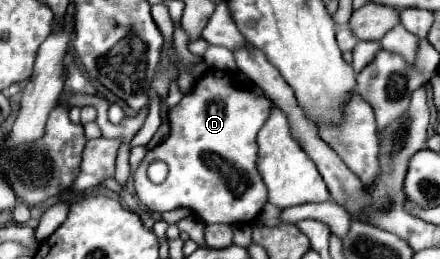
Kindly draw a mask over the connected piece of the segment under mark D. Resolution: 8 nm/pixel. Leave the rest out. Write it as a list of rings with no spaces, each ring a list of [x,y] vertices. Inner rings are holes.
[[[206,71],[194,85],[190,93],[182,97],[182,101],[168,111],[170,121],[170,135],[150,149],[142,159],[138,171],[134,173],[134,187],[140,203],[156,213],[172,211],[172,209],[192,209],[204,223],[252,223],[256,215],[260,215],[262,205],[266,203],[266,193],[258,193],[258,171],[256,171],[256,133],[270,117],[272,101],[262,95],[254,93],[252,89],[238,87],[234,77],[224,71]],[[152,161],[164,161],[168,165],[168,177],[162,185],[154,185],[146,177],[146,169]]]

